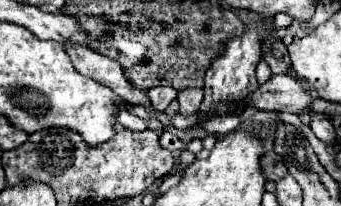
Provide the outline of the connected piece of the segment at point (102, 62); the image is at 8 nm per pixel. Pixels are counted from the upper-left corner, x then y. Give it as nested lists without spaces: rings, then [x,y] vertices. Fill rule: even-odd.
[[[65,44],[65,52],[69,54],[73,66],[83,74],[83,76],[91,76],[95,82],[109,86],[115,94],[133,100],[135,104],[143,106],[147,112],[155,112],[153,106],[149,104],[147,98],[147,90],[139,90],[135,86],[131,86],[127,82],[127,78],[123,76],[121,66],[105,56],[99,56],[97,52],[89,50],[87,46],[81,44]]]

